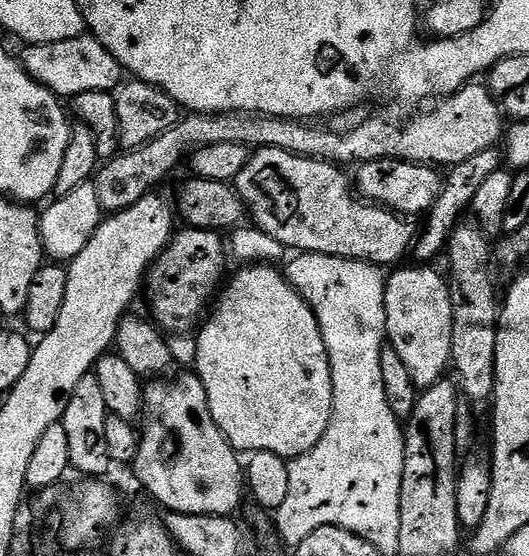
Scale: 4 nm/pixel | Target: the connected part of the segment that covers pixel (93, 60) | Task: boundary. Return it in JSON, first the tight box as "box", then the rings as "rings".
{"box":[20,34,124,98],"rings":[[[83,34],[76,38],[68,38],[64,42],[48,42],[35,44],[21,49],[20,63],[22,69],[37,84],[43,86],[59,98],[73,98],[89,92],[109,92],[123,83],[124,69],[95,36]]]}

